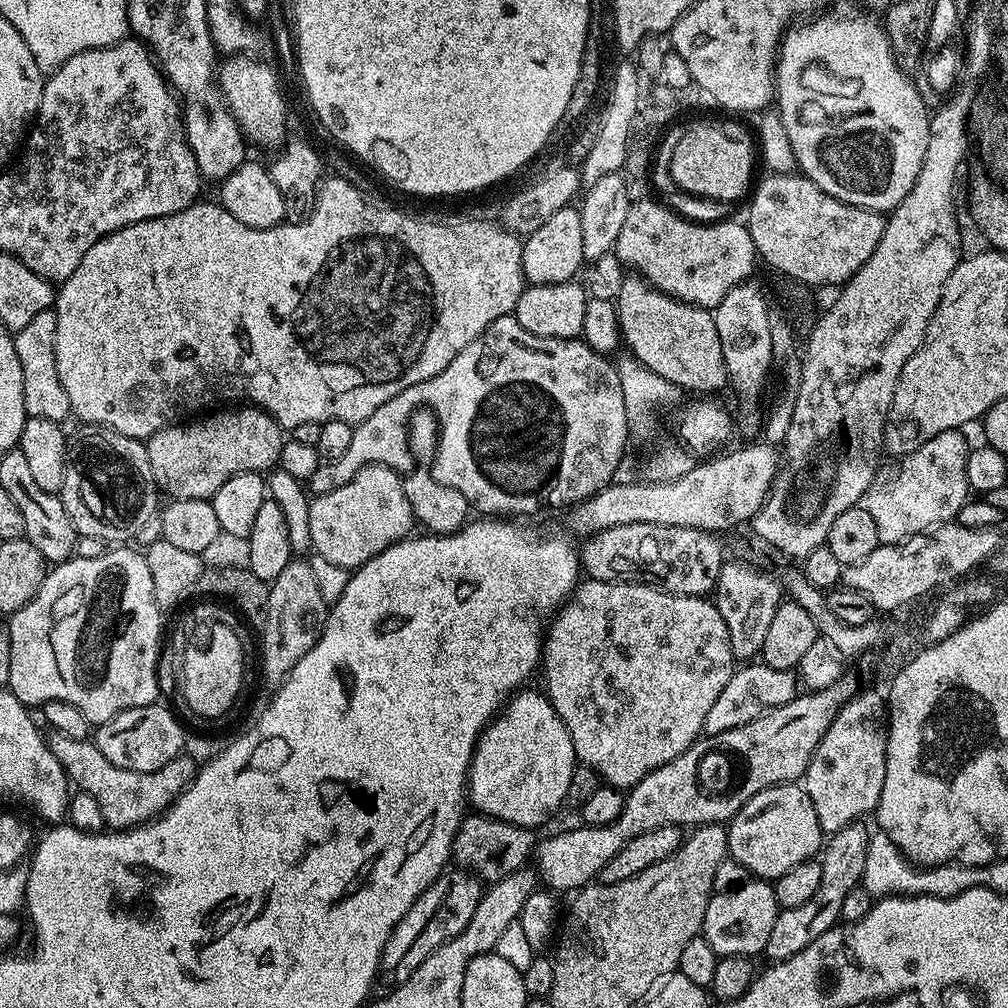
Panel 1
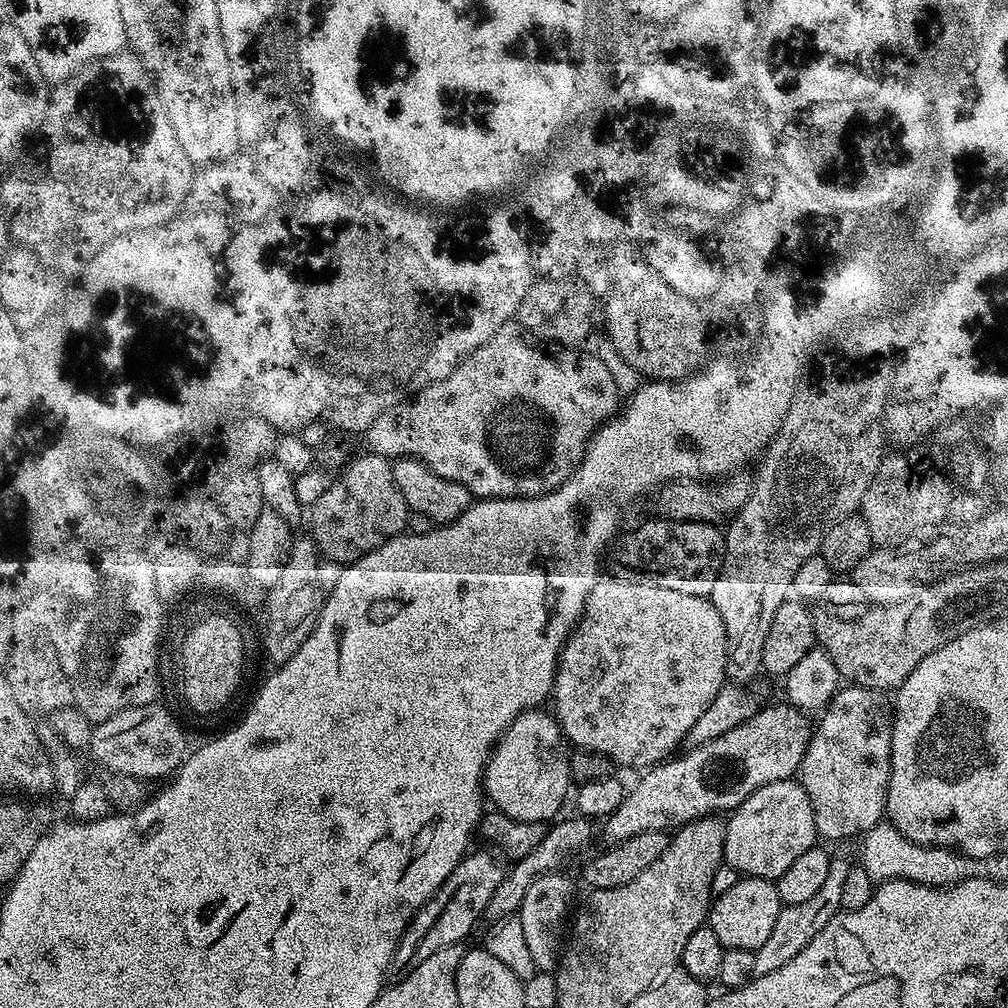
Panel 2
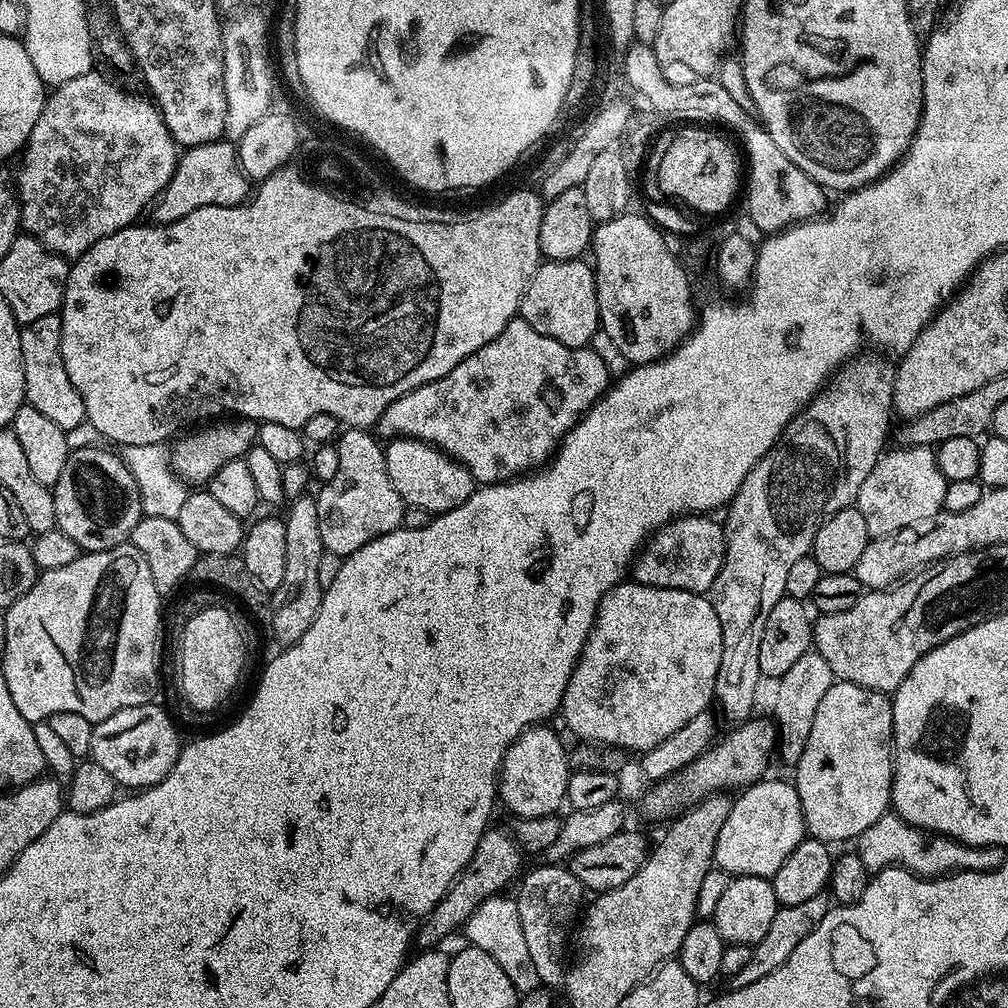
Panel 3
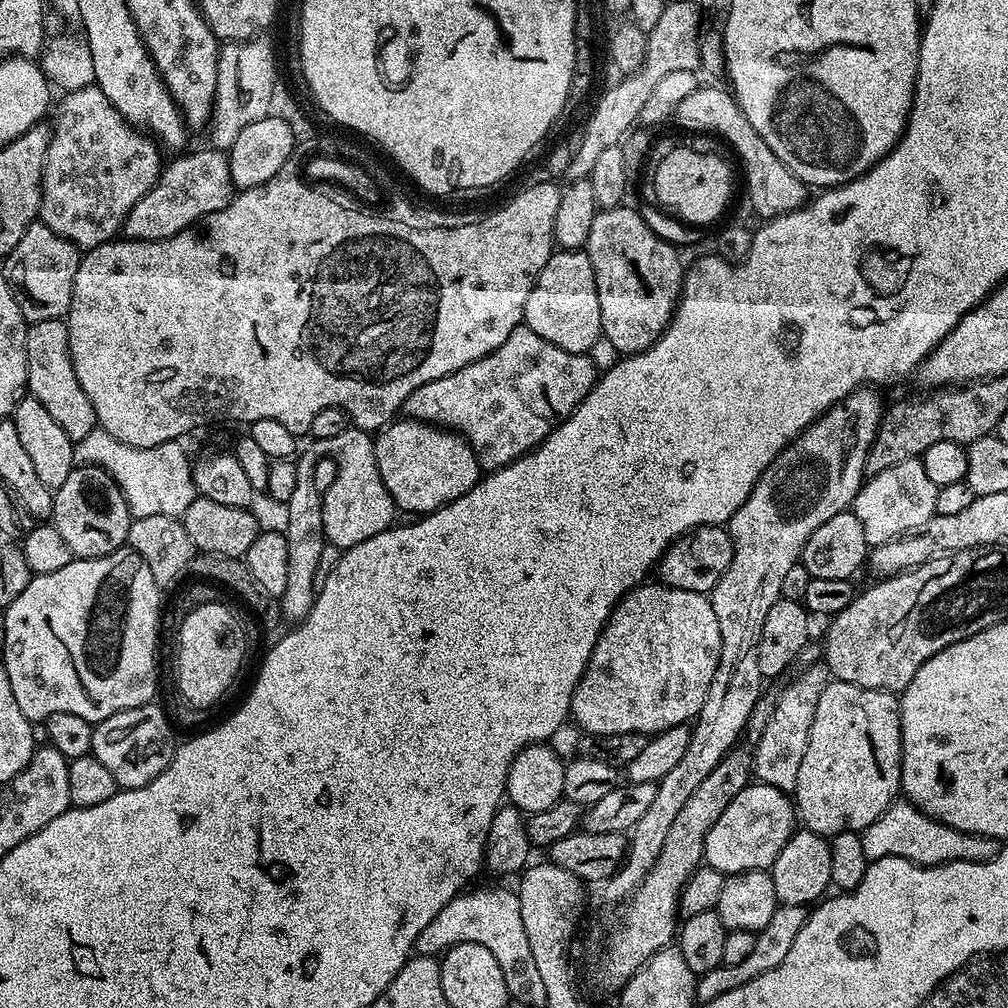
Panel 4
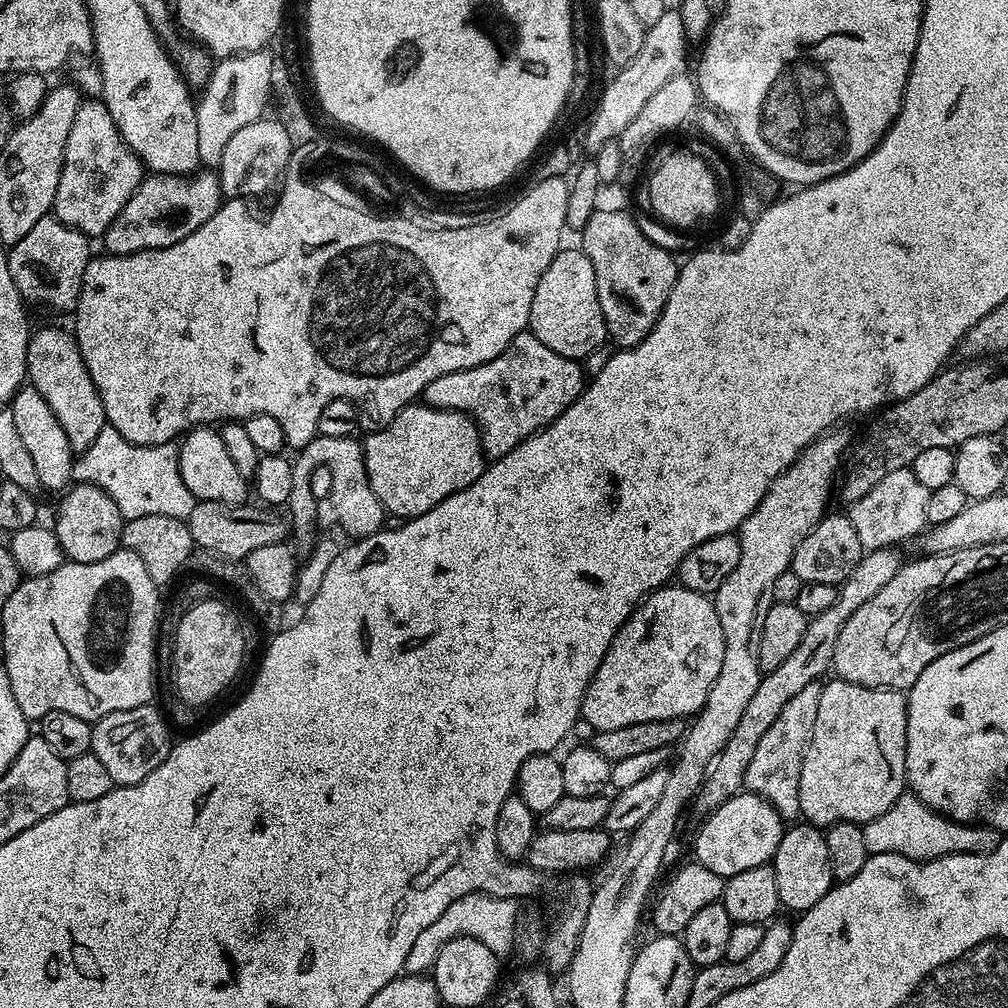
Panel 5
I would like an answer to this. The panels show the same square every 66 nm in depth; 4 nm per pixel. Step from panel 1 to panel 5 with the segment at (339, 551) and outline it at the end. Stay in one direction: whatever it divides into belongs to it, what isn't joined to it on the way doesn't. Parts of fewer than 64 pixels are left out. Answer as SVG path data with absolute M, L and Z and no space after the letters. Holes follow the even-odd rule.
M317 434L307 447L311 454L320 455L320 460L326 462L324 467L330 470L332 485L328 500L330 505L332 504L332 512L336 515L341 530L346 535L352 536L348 538L372 536L375 532L381 531L386 524L386 513L382 502L378 502L378 494L374 494L368 481L361 441L356 439L355 435L324 437Z

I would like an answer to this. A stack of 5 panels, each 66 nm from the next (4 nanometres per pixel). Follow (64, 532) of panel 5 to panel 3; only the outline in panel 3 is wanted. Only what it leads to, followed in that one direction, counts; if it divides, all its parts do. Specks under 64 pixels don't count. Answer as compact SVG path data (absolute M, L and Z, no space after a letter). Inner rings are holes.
M111 447L78 448L68 453L68 461L52 488L56 528L65 532L84 552L101 552L125 543L134 526L145 515L138 482Z

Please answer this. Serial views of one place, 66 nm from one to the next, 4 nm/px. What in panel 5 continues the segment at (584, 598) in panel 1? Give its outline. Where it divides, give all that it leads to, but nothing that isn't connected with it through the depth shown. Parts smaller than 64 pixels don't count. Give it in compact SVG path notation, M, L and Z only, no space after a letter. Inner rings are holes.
M683 586L672 587L649 592L632 609L630 618L616 632L598 670L588 683L580 714L597 732L634 726L634 722L692 718L706 702L714 686L714 678L718 678L718 670L722 670L722 654L726 654L722 622L718 622L715 603L705 593Z

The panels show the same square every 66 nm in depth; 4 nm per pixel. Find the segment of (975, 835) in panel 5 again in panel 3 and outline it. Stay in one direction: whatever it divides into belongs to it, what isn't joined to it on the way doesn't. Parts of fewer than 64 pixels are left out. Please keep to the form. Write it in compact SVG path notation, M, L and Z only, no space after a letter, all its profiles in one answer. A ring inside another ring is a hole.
M892 810L878 818L874 826L862 830L858 837L858 851L869 874L878 873L883 868L905 868L916 876L929 878L950 876L954 872L993 872L1006 859L1005 853L994 846L970 846L951 840L949 836L938 836L913 828L910 822Z

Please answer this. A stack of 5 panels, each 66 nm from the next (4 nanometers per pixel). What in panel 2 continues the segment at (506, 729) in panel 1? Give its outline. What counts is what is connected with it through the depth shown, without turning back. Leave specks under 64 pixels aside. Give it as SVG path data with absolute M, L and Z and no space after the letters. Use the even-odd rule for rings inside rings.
M529 710L523 712L517 720L509 726L496 742L492 755L484 766L483 789L485 797L492 800L499 811L505 812L510 818L522 822L552 822L561 815L560 807L564 799L569 799L570 777L568 774L569 749L566 747L564 733L560 731L560 721L555 715L544 713L544 710Z

